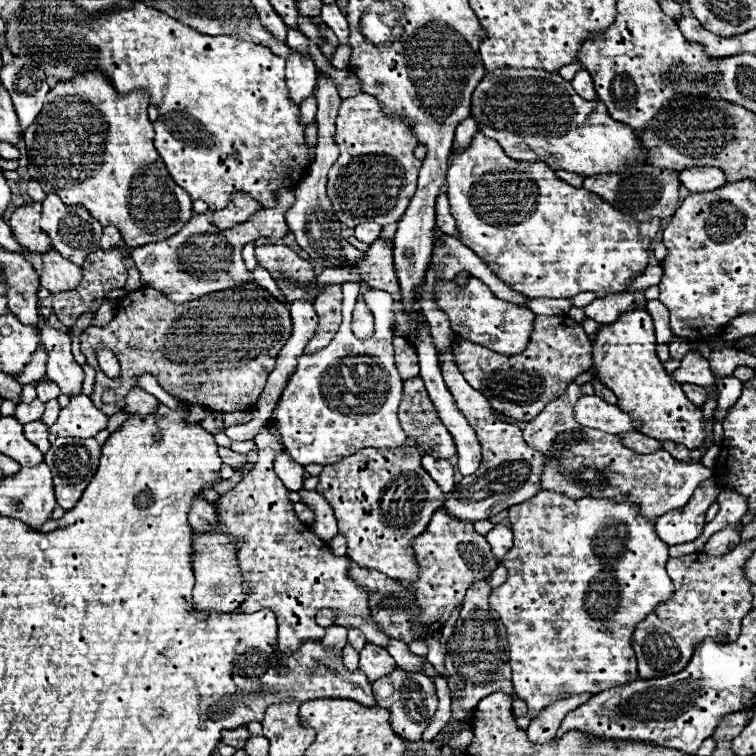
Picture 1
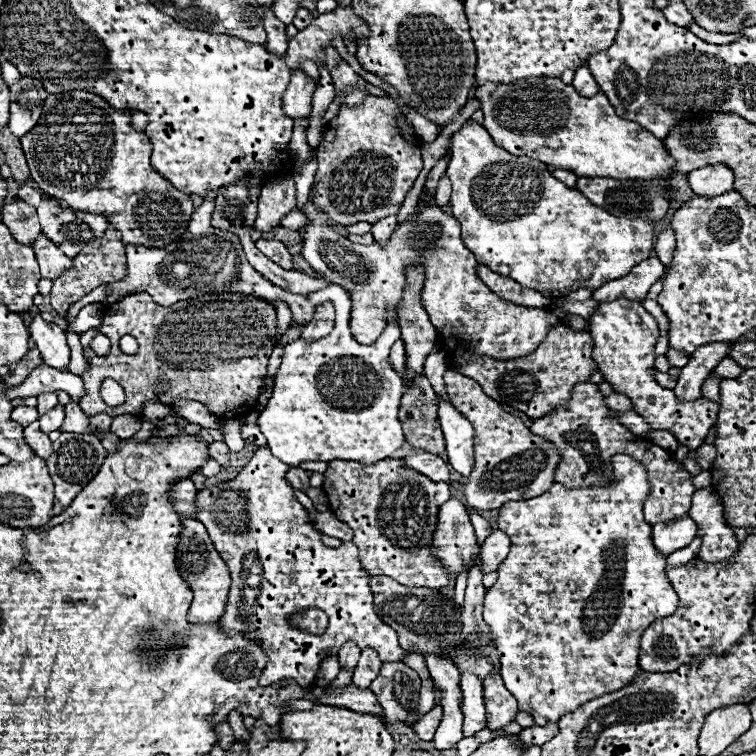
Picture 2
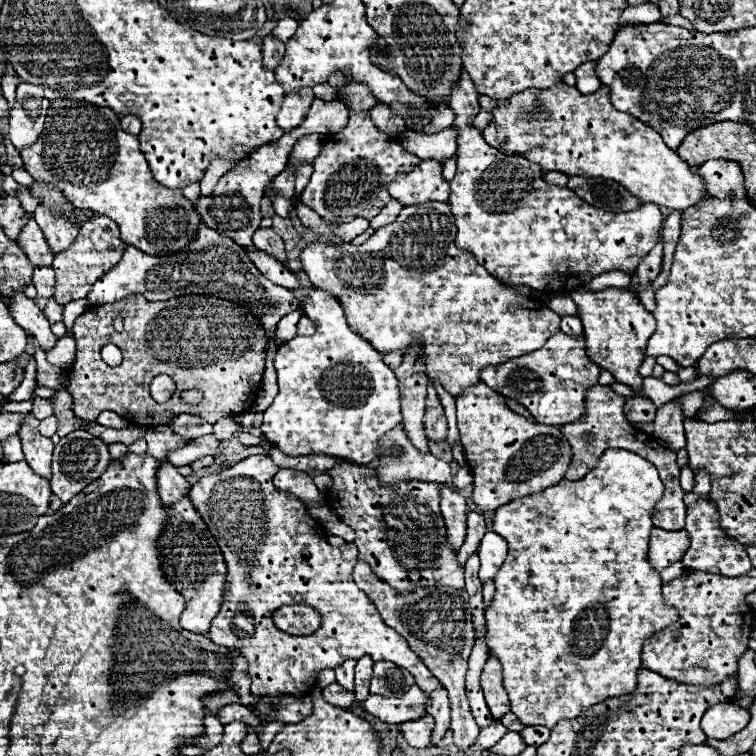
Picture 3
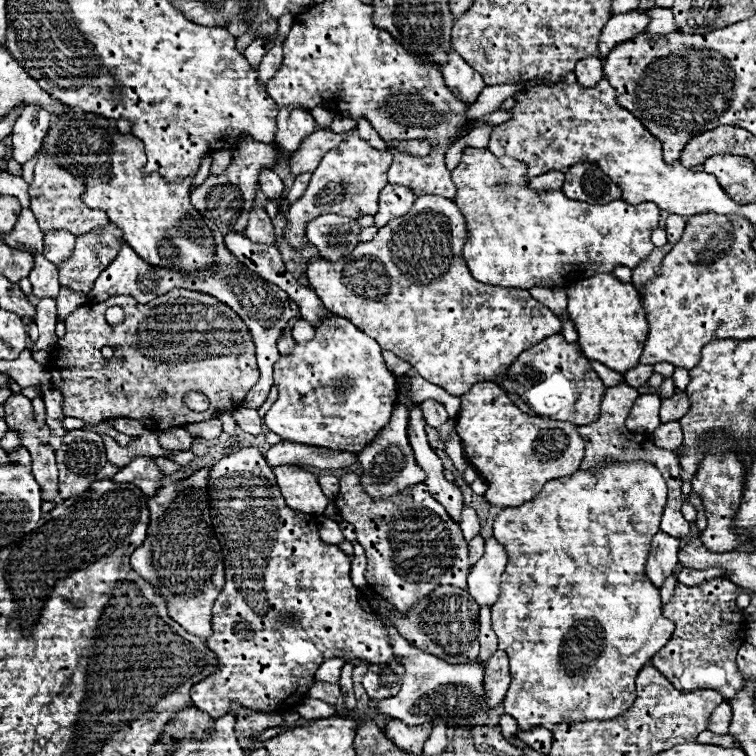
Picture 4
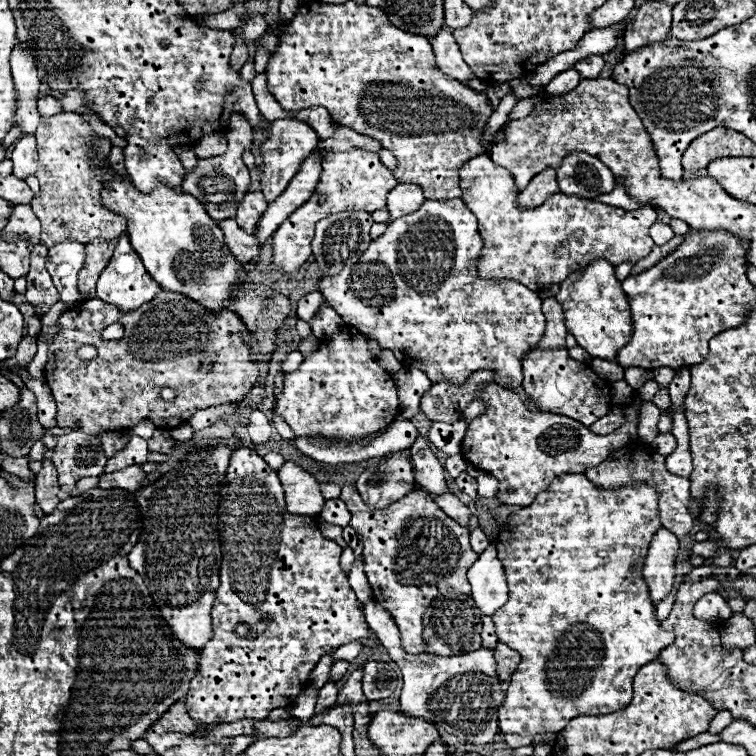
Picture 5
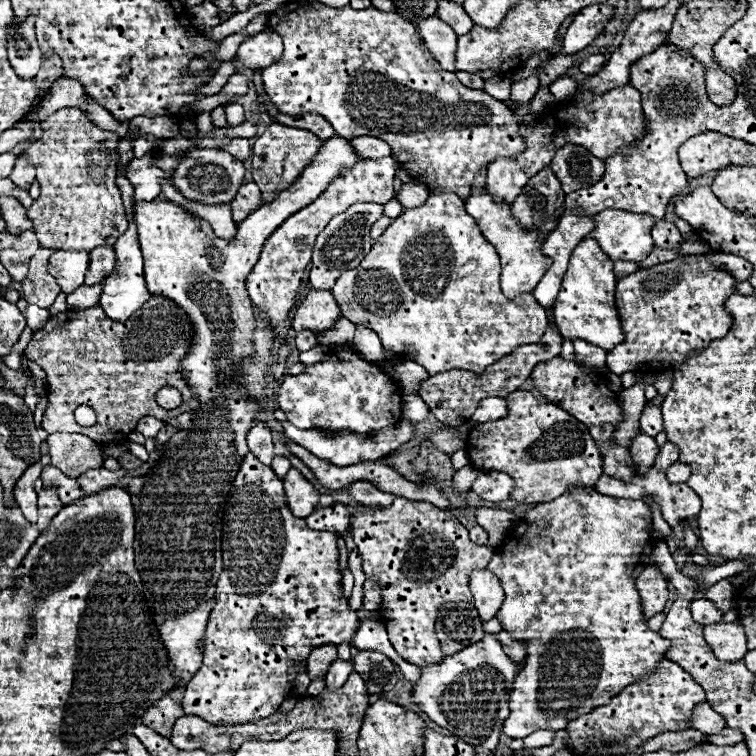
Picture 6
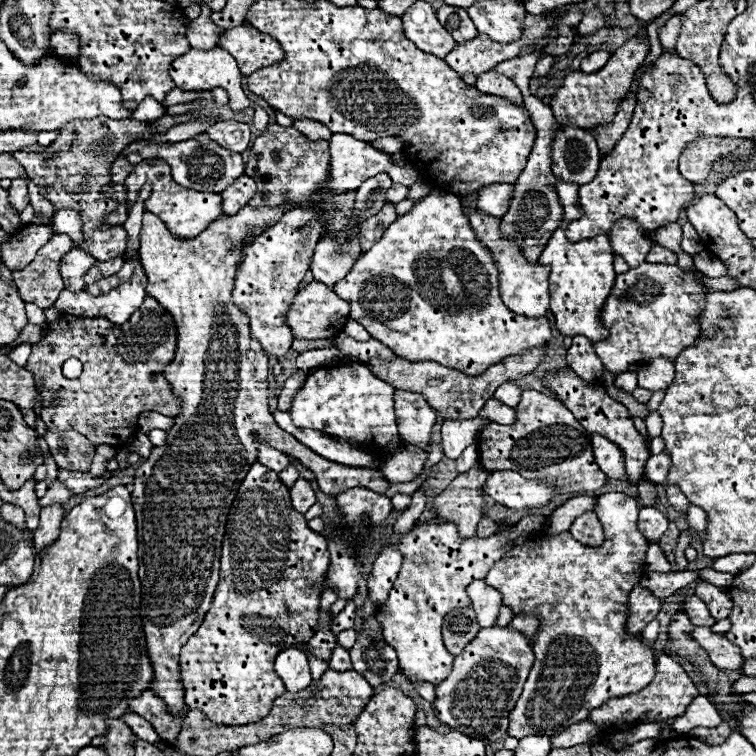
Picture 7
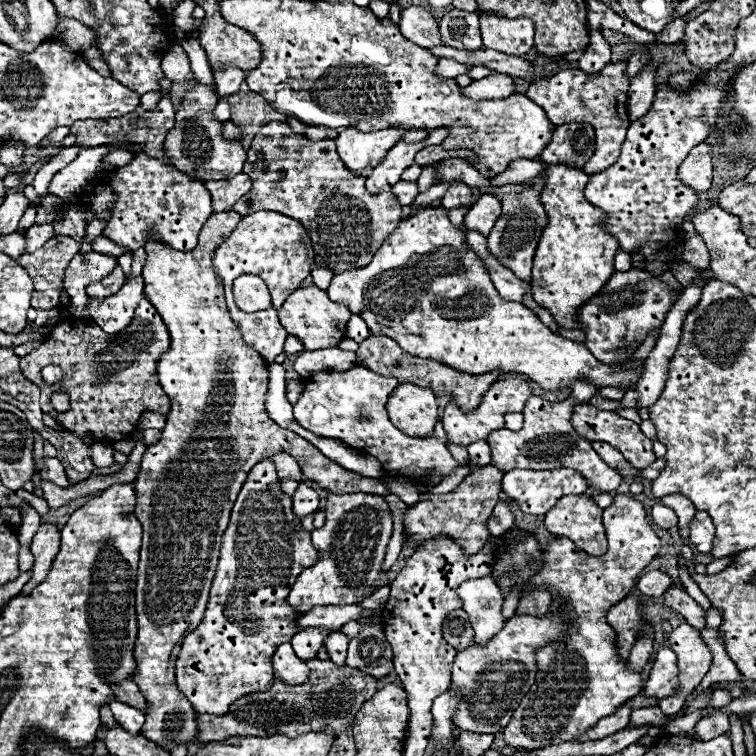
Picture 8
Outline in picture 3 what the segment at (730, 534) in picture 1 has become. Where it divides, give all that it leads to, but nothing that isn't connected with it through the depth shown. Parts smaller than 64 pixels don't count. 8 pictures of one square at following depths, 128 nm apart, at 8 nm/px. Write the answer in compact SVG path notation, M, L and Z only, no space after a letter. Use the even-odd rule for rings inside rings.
M688 492L684 496L684 504L688 506L688 518L686 518L686 532L690 538L690 546L684 552L682 564L688 570L704 570L704 572L714 572L728 577L737 577L746 574L748 570L752 570L752 562L745 552L745 547L740 546L738 542L730 542L728 538L724 538L724 532L718 526L718 512L716 506L712 506L712 502L708 502L708 498L696 500L696 496L692 492ZM748 558L748 560L744 560ZM736 562L738 568L736 570Z

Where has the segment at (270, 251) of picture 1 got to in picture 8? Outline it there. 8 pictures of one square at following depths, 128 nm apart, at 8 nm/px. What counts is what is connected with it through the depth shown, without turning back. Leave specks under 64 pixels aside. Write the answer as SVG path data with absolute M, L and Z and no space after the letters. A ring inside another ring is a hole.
M244 172L236 174L230 180L202 180L202 184L212 194L214 210L230 210L234 202L240 200L252 188L252 180Z

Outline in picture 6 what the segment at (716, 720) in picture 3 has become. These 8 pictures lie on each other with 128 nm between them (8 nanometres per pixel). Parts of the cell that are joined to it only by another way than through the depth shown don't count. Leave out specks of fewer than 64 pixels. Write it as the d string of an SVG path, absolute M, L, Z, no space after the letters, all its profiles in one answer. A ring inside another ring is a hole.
M700 704L700 706L694 706L690 718L688 718L688 726L694 728L694 730L700 730L704 734L714 734L716 730L722 730L724 728L724 718L720 718L722 722L718 722L718 726L714 726L712 722L720 718L708 704Z

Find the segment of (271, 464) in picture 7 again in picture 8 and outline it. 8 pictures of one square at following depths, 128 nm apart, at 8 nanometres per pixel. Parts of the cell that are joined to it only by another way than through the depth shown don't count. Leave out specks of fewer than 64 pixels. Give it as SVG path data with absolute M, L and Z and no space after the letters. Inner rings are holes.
M274 454L272 456L274 464L276 464L276 470L278 470L278 478L292 478L296 482L302 482L302 472L300 472L300 466L298 462L290 456L290 454Z

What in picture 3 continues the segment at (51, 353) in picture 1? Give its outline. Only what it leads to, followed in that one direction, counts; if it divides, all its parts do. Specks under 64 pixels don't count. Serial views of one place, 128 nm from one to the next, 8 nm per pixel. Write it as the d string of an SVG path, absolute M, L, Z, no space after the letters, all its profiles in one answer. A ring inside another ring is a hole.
M12 292L12 296L4 298L4 302L8 306L8 312L12 312L16 324L38 338L42 350L50 350L56 344L58 338L52 334L50 322L46 320L44 312L34 304L34 300L24 296L24 292Z

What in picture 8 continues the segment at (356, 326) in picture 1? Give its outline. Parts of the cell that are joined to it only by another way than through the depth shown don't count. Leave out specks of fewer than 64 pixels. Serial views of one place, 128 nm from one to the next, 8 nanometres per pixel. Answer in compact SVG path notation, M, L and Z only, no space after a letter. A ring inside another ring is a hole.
M436 206L434 210L424 210L412 218L402 220L368 266L358 270L348 270L332 278L330 288L326 290L332 302L340 302L344 306L348 304L348 310L360 316L368 324L370 332L390 336L408 354L438 360L460 372L468 372L468 374L484 374L492 370L520 372L526 374L530 380L538 382L546 392L558 392L582 378L598 388L618 386L628 390L638 384L638 378L644 372L644 362L638 364L636 368L628 368L628 362L634 360L634 352L638 350L638 344L624 350L628 354L624 362L604 364L596 360L584 344L554 334L526 306L516 302L504 302L498 296L496 288L492 286L482 260L466 246L464 230L452 226L446 214L448 210Z

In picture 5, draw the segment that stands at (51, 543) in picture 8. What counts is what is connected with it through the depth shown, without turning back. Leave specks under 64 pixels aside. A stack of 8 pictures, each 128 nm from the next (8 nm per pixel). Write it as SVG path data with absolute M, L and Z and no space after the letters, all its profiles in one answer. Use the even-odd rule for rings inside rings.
M44 460L42 466L44 468L36 474L36 504L42 508L44 514L52 514L62 494L60 494L54 464L50 460Z

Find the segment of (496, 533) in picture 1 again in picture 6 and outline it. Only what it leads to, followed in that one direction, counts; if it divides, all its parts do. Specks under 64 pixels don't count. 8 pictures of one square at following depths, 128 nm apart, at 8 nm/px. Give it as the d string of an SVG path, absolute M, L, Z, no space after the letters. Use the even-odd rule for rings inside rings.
M474 570L470 576L470 592L474 596L474 604L482 622L488 622L498 614L504 602L504 590L492 572Z

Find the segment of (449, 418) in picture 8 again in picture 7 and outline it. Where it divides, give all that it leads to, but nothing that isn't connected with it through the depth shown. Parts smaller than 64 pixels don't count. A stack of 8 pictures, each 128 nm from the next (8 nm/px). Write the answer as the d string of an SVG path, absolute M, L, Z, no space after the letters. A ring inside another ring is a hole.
M508 382L504 386L500 386L496 392L494 392L494 398L510 408L516 408L518 402L520 402L520 394L522 394L522 388L516 386L514 382ZM472 418L472 420L444 420L442 424L442 444L446 458L458 458L462 450L476 442L480 430L488 426L488 418Z

